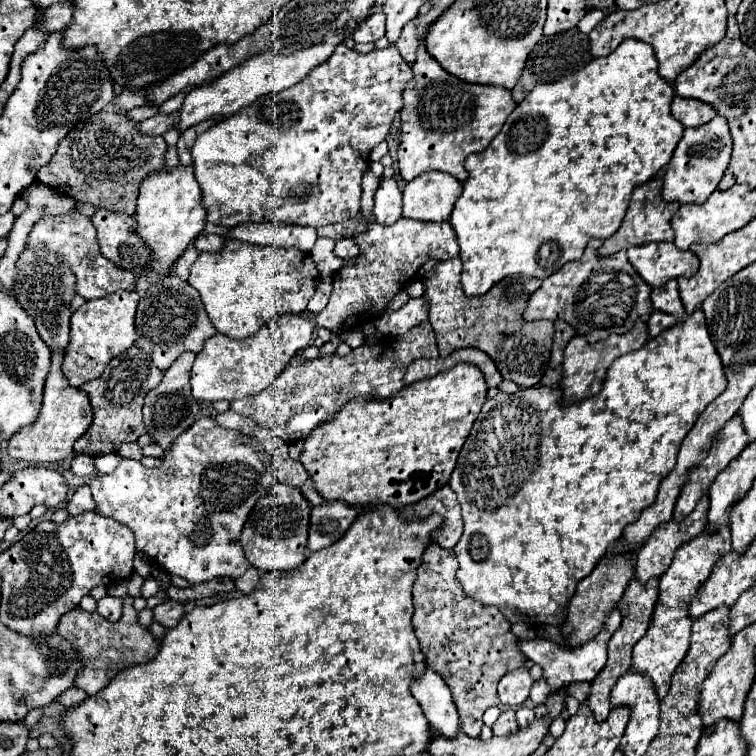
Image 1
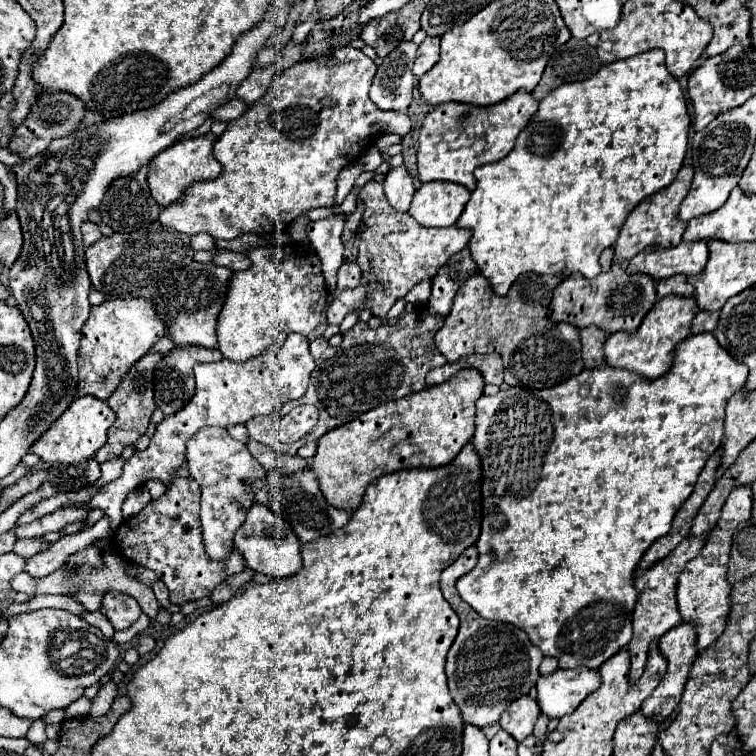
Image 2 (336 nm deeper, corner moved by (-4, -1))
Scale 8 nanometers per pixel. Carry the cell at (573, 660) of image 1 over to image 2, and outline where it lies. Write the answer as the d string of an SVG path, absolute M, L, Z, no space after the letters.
M555 669L549 675L541 675L537 681L537 703L549 717L563 717L573 713L577 705L597 691L601 675L597 669Z

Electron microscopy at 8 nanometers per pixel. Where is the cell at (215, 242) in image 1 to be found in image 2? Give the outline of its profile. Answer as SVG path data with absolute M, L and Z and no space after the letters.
M217 249L217 253L213 255L213 263L233 269L233 271L243 271L243 269L249 269L249 265L251 265L251 261L247 259L245 253L235 253L229 249Z

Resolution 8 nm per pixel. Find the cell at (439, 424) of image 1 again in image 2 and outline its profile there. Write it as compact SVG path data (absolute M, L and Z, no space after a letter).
M461 369L451 381L385 402L353 419L349 425L341 425L341 429L333 429L333 433L325 433L325 437L317 441L317 453L313 457L311 469L317 475L319 487L329 505L357 511L365 489L373 479L403 469L443 467L451 463L475 433L475 401L483 395L483 385L483 377L477 373L477 369Z

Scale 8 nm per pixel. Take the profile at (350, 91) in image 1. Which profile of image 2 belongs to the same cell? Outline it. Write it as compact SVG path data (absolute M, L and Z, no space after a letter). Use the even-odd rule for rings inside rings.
M341 47L337 49L335 53L331 53L329 57L319 57L319 59L313 59L313 61L299 61L295 63L293 67L284 70L281 74L276 75L273 78L273 83L269 89L270 92L281 92L281 95L295 95L289 103L285 103L283 109L275 109L271 105L271 99L269 97L261 97L257 103L249 105L249 109L237 119L237 121L231 121L229 127L225 129L225 133L217 139L215 147L213 147L213 153L217 155L217 161L223 165L223 171L217 179L211 179L211 181L201 181L201 183L195 183L191 185L191 189L187 191L187 195L183 197L181 203L175 203L167 209L161 209L161 215L159 215L159 221L165 225L165 227L171 227L175 231L181 231L181 233L187 233L187 235L197 235L197 233L209 233L213 235L215 239L235 239L239 235L245 235L245 233L259 233L267 234L275 231L275 225L281 227L281 225L289 225L293 219L297 219L303 211L307 209L313 209L313 207L333 207L335 203L335 179L339 175L339 171L343 167L347 167L349 163L361 159L361 155L373 145L375 141L375 131L377 129L383 129L385 133L395 133L399 137L405 137L409 131L411 131L411 119L405 113L393 113L393 111L381 111L377 109L377 105L373 105L373 101L369 101L369 85L373 83L373 77L375 77L375 63L363 55L361 49L353 49L353 47ZM323 99L331 99L335 101L333 107L323 107Z

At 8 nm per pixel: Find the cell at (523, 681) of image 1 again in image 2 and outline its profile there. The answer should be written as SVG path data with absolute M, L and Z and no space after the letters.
M529 695L519 697L517 701L513 701L501 715L499 725L509 731L517 741L523 741L535 725L535 719L539 715L539 705L537 701L533 701Z

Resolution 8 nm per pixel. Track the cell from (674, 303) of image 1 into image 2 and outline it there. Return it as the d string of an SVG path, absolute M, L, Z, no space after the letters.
M673 275L667 279L661 279L657 283L657 297L663 299L667 295L679 295L679 297L691 297L693 295L693 285L687 283L685 275Z

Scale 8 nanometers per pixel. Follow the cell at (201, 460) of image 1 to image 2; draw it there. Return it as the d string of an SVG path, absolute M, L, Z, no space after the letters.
M205 427L187 441L187 469L201 487L201 525L205 551L213 561L225 561L233 551L233 537L255 503L251 481L265 479L265 469L253 459L245 443L235 441L227 429Z

